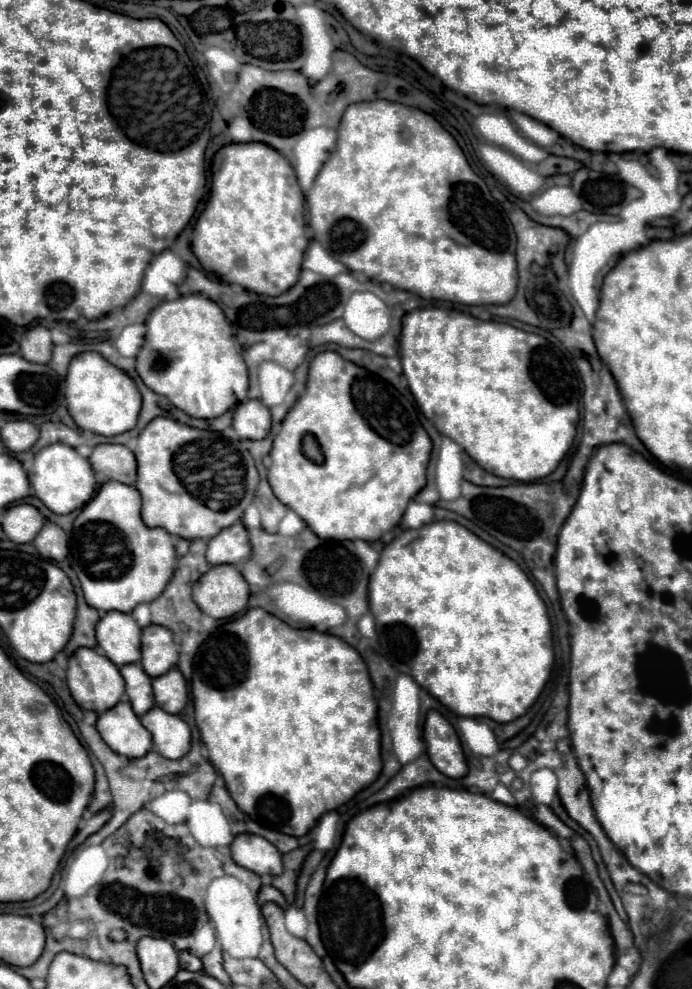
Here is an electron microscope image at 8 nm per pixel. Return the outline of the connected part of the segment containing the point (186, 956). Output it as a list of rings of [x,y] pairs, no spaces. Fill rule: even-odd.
[[[180,952],[180,966],[190,970],[190,972],[200,972],[202,970],[202,960],[190,952]]]

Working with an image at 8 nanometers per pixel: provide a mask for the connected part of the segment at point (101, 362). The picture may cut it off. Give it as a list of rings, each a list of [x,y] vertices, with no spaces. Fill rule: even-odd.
[[[82,352],[70,360],[64,396],[68,402],[68,412],[78,428],[102,436],[116,436],[132,430],[142,406],[142,396],[134,380],[98,352]]]

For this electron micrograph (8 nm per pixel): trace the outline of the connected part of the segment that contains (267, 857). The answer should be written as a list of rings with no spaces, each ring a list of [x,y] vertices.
[[[238,834],[230,846],[236,864],[262,874],[282,874],[282,854],[274,844],[256,834]]]

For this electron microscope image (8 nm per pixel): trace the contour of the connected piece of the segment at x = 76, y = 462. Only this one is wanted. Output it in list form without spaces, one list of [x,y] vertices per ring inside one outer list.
[[[56,442],[44,446],[36,458],[32,472],[28,474],[34,494],[56,514],[68,514],[76,508],[82,508],[96,490],[96,476],[86,458],[82,458],[72,446]]]

